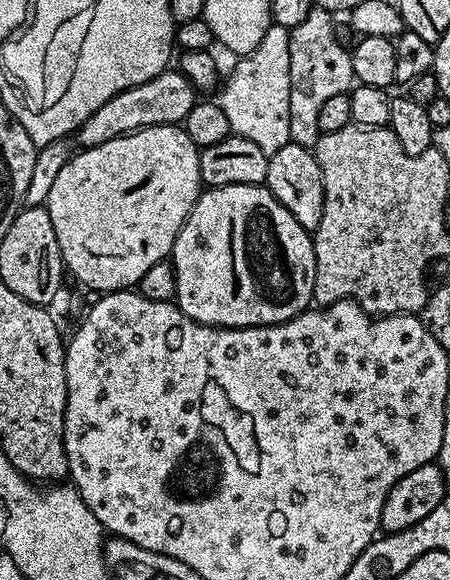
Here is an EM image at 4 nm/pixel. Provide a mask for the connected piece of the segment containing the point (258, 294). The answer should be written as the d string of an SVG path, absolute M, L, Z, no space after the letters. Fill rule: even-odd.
M222 185L221 187L209 187L201 190L196 198L194 209L186 217L182 229L172 246L170 262L174 269L176 278L176 306L186 313L194 321L202 325L211 327L265 327L275 323L285 323L290 321L296 315L301 315L303 311L309 310L313 302L312 290L314 289L314 273L316 272L316 262L314 261L314 245L312 244L312 235L286 213L283 205L277 201L272 194L268 192L264 185Z

